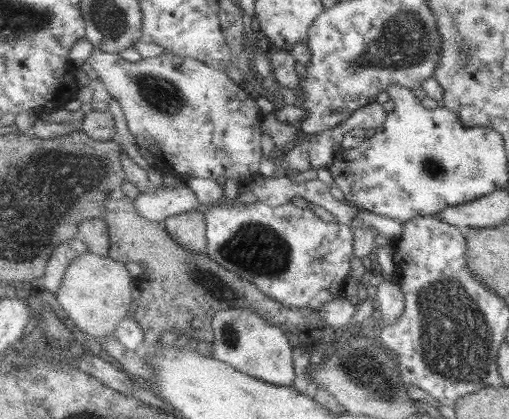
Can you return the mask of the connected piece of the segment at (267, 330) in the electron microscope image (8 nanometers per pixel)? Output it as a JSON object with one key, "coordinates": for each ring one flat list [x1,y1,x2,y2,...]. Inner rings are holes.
{"coordinates":[[232,308,218,312,213,318,212,355,234,369,253,375,267,383,292,386,296,373,292,361,293,344,287,333,251,309]]}

